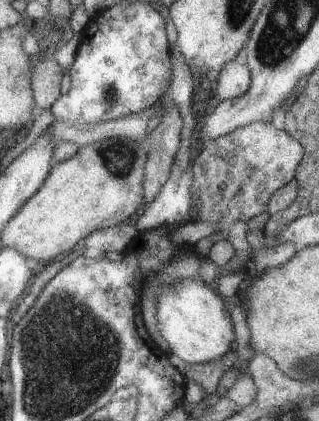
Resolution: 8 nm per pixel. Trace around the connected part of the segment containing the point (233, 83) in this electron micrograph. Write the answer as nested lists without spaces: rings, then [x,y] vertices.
[[[228,61],[216,76],[215,95],[220,101],[240,98],[250,86],[249,68],[236,61]]]

